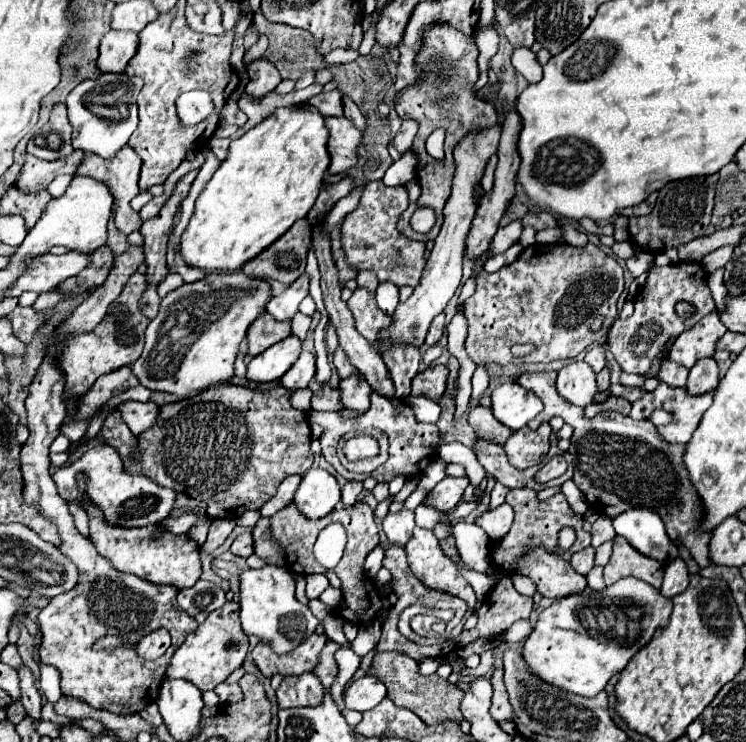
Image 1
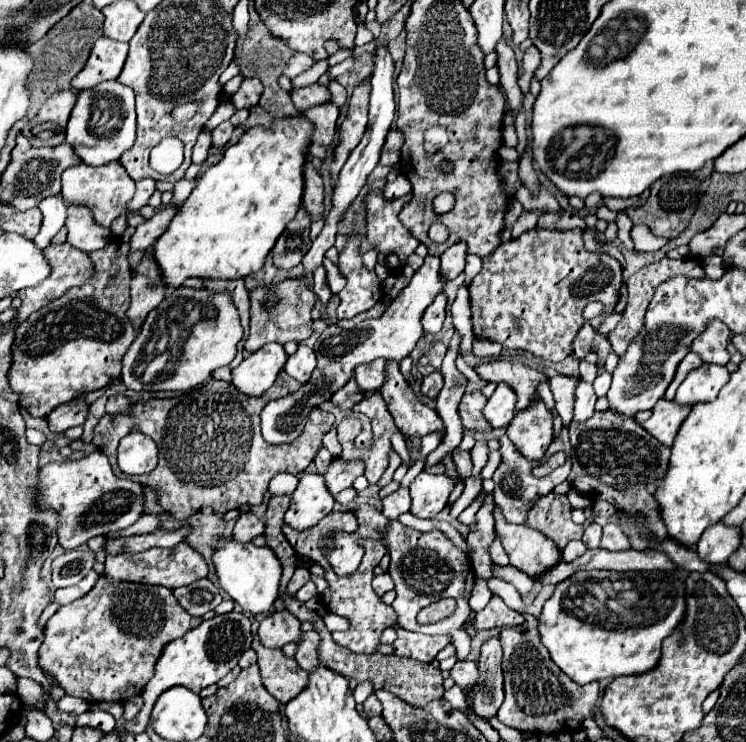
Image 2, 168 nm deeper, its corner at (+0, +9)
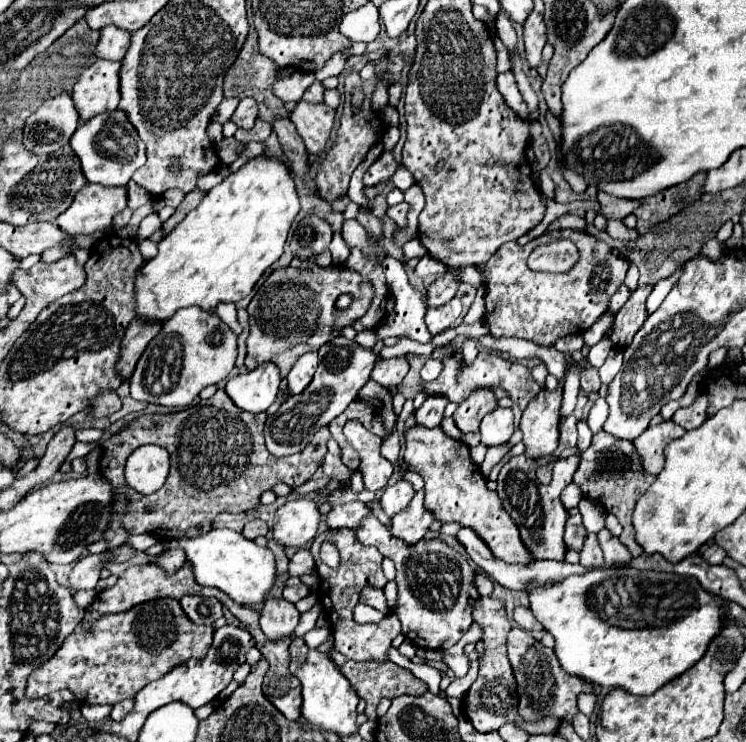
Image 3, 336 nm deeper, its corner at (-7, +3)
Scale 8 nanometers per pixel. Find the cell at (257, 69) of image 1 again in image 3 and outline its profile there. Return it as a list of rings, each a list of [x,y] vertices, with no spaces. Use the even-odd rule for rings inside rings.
[[[243,98],[231,118],[231,122],[235,122],[239,128],[253,128],[255,124],[255,118],[257,118],[257,110],[255,110],[255,102],[251,102],[251,98]]]

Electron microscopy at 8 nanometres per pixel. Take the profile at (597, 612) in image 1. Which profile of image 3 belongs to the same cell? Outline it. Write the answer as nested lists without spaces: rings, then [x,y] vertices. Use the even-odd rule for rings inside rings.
[[[631,566],[591,570],[581,576],[569,576],[561,582],[531,586],[525,592],[529,594],[529,608],[533,616],[555,638],[555,654],[563,670],[605,688],[623,688],[635,696],[653,694],[663,684],[699,662],[729,616],[725,600],[703,590],[695,578],[637,570]]]

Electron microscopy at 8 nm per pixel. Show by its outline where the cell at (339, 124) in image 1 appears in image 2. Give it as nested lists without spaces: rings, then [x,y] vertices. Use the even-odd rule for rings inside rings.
[[[328,102],[328,104],[306,110],[304,116],[316,126],[314,136],[312,136],[312,144],[310,144],[310,154],[320,160],[326,160],[328,148],[332,146],[332,140],[336,134],[336,120],[340,116],[340,110],[336,104]]]

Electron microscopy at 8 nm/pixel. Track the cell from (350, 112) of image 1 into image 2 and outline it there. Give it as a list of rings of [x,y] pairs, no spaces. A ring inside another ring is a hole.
[[[332,80],[330,86],[328,86],[328,90],[332,92],[332,102],[334,102],[336,106],[344,106],[344,104],[346,104],[348,94],[346,94],[346,88],[344,88],[342,84],[338,84],[336,80]]]

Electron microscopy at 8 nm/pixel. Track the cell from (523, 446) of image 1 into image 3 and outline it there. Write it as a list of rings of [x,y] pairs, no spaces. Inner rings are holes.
[[[559,380],[559,386],[555,392],[549,390],[541,390],[531,402],[529,406],[523,410],[521,416],[521,432],[523,432],[523,442],[525,442],[525,454],[529,458],[543,458],[543,456],[551,456],[557,448],[559,442],[559,408],[561,408],[561,394],[563,394],[563,384]]]

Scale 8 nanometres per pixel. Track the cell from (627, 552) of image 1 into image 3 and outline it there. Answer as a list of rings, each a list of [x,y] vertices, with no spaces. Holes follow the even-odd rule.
[[[601,530],[599,534],[597,534],[597,540],[599,540],[599,544],[601,544],[601,550],[603,550],[603,554],[605,554],[605,566],[607,568],[611,568],[613,564],[615,566],[625,566],[627,562],[631,562],[631,554],[629,554],[629,550],[615,538],[615,536],[611,536],[607,530]]]

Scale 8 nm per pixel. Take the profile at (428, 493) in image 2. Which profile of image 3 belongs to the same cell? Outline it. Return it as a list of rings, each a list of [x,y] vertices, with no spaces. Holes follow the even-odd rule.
[[[419,490],[415,492],[409,506],[391,518],[389,532],[391,536],[401,538],[407,544],[417,544],[427,534],[433,520],[435,518],[431,518],[431,514],[427,514],[427,510],[423,508],[423,490]]]

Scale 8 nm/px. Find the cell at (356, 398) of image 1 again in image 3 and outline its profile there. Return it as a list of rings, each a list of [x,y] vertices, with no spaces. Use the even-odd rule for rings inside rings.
[[[403,356],[391,358],[391,360],[379,360],[371,372],[371,378],[379,382],[381,386],[397,386],[409,370],[409,364]]]

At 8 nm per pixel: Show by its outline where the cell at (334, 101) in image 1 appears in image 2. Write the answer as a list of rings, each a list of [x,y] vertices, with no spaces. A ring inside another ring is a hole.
[[[312,84],[312,86],[306,86],[306,88],[292,88],[290,98],[292,98],[294,106],[298,108],[298,112],[304,112],[308,108],[330,102],[330,92],[322,84]]]

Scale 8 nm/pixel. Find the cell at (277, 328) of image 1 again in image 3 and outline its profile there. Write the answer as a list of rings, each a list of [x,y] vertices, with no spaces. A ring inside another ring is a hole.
[[[331,264],[329,268],[285,266],[273,270],[247,306],[251,334],[247,338],[245,366],[249,370],[255,370],[259,364],[273,362],[279,368],[279,374],[285,378],[299,356],[303,356],[305,352],[319,350],[323,344],[331,342],[331,338],[341,334],[335,332],[337,328],[343,330],[345,326],[353,326],[357,320],[361,320],[371,300],[371,282],[355,270],[347,268],[345,264]],[[341,294],[353,296],[351,306],[343,312],[335,308],[335,300]]]

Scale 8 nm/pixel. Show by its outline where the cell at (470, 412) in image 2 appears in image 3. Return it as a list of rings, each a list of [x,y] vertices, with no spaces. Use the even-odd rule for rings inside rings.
[[[479,388],[459,402],[453,420],[461,432],[479,432],[479,424],[485,414],[497,408],[497,398],[491,388]]]

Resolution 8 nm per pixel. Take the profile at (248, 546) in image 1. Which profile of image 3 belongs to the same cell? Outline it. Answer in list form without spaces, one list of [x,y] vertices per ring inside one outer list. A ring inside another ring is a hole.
[[[249,520],[245,526],[243,526],[243,536],[245,538],[249,538],[249,540],[253,540],[253,538],[257,538],[257,536],[267,536],[267,532],[269,532],[269,528],[267,528],[267,524],[263,522],[263,520]]]

